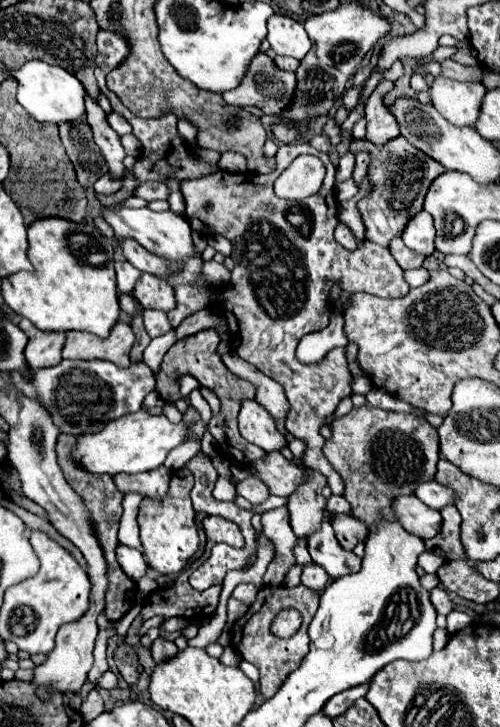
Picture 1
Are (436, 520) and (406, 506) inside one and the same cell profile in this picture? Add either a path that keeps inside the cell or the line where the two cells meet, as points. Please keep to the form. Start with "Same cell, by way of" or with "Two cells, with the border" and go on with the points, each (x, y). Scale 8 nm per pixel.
Same cell, by way of (421, 512)

